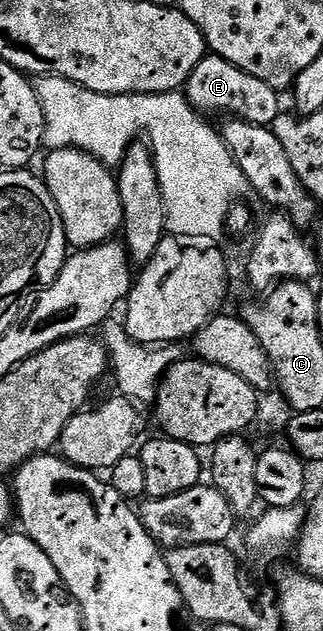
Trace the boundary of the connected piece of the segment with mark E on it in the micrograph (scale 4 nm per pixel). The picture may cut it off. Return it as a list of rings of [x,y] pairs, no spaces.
[[[208,54],[195,67],[193,74],[185,85],[187,101],[200,113],[227,112],[228,117],[244,120],[250,124],[274,125],[275,119],[281,114],[279,108],[280,93],[273,91],[261,78],[253,78],[253,74],[245,74],[233,62],[225,62],[225,58]]]

